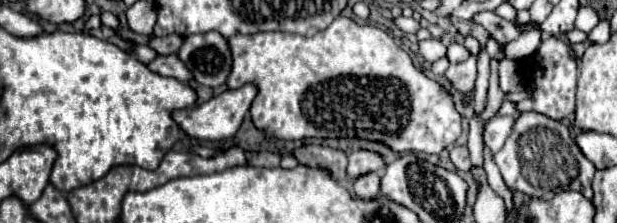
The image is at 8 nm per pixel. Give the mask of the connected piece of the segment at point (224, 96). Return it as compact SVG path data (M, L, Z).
M245 85L245 87L239 87L235 91L227 89L227 91L211 97L209 101L205 101L201 105L193 105L187 109L173 111L171 117L179 125L179 129L183 129L189 137L205 139L205 141L221 141L221 139L233 137L235 131L241 127L241 121L247 115L249 105L255 99L255 95L257 95L257 89L253 85Z

